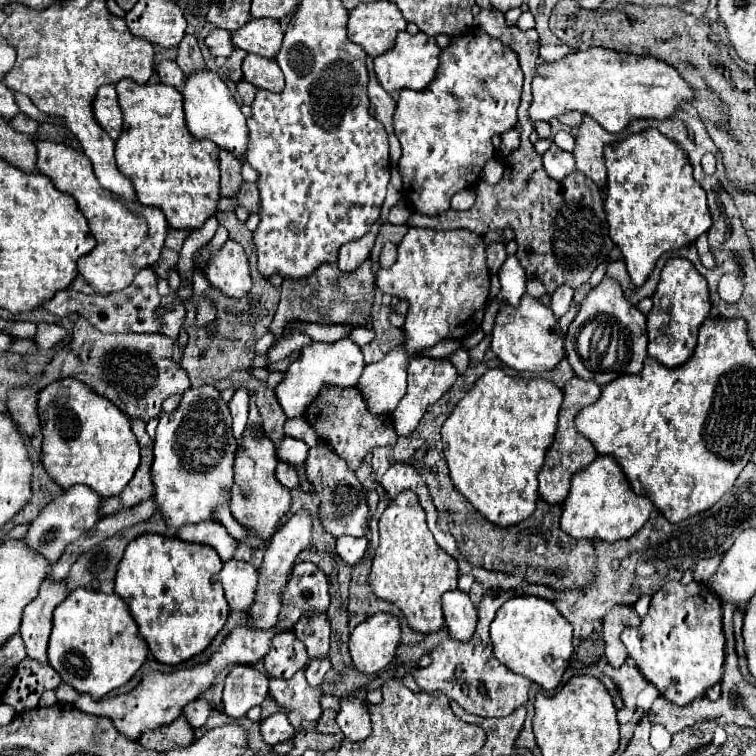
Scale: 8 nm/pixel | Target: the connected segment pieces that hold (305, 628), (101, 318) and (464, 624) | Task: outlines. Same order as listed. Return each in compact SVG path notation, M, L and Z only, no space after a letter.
M310 614L310 618L302 618L298 626L294 626L294 632L300 642L304 642L310 658L326 658L330 652L330 624L326 614Z
M142 268L134 282L118 292L118 294L82 294L72 288L58 292L52 300L44 302L44 308L56 316L78 314L84 316L92 326L96 326L104 334L144 334L144 332L160 332L162 316L158 316L158 308L162 298L158 294L158 274L154 268Z
M460 590L446 592L442 596L442 608L444 608L444 620L450 638L462 642L470 640L478 622L478 614L470 602L470 596Z

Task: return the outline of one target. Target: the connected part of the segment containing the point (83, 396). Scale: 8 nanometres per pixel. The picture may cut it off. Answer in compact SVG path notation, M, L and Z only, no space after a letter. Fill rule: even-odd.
M66 378L66 380L46 386L38 394L38 410L40 410L42 432L44 432L42 464L54 482L58 482L64 490L84 484L102 498L116 496L128 486L128 482L132 480L132 476L138 468L138 462L140 462L140 448L132 434L130 418L126 414L122 414L114 404L110 404L108 398L92 394L92 390L88 390L78 380Z

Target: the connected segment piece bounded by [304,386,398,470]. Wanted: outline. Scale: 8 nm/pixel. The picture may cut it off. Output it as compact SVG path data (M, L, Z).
M326 386L326 390L322 390L322 394L318 394L318 398L308 406L304 416L314 426L318 438L324 444L328 444L340 458L344 458L350 470L358 470L358 466L362 464L362 460L372 448L394 446L398 438L392 428L392 418L388 414L384 416L370 414L364 398L356 388Z

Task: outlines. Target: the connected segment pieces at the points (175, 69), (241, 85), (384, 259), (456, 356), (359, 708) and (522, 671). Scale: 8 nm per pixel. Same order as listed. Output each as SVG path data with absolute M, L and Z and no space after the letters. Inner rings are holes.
M162 60L158 64L158 76L160 76L160 82L168 84L168 86L180 88L184 84L184 74L182 74L180 66L176 62L170 62L170 60Z
M240 80L238 84L238 94L242 96L242 100L244 100L244 104L252 104L254 102L254 96L256 96L256 88L250 84L250 82L246 82L246 80Z
M388 242L384 244L382 252L380 252L380 268L390 268L396 262L396 244Z
M462 346L458 350L454 350L446 360L456 366L458 374L464 374L470 368L470 352L466 348L462 348Z
M348 698L342 702L340 712L336 716L336 722L342 730L342 734L350 740L350 742L360 742L366 740L368 734L372 732L370 726L370 714L366 712L364 704L356 698Z
M516 596L508 600L496 614L490 626L494 656L516 674L540 684L544 690L554 690L574 652L572 626L558 608L538 596Z

